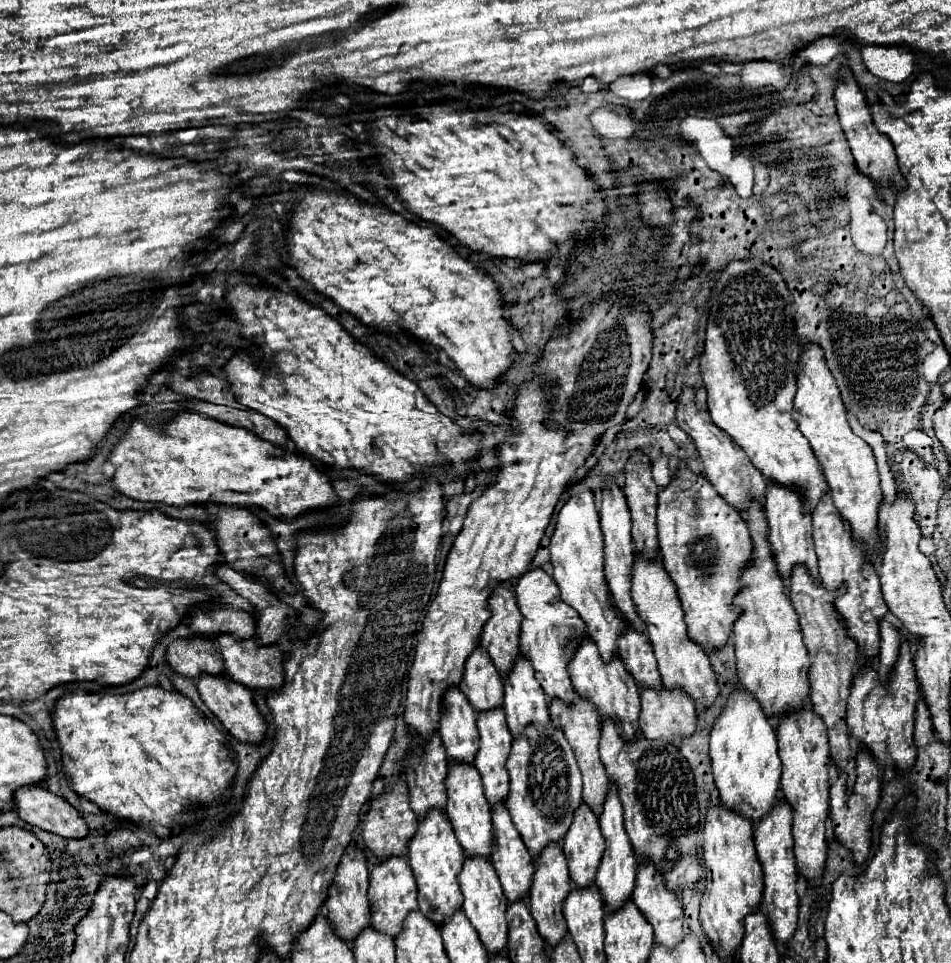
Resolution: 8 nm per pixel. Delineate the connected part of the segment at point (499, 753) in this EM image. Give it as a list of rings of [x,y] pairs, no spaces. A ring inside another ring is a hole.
[[[492,709],[486,713],[478,713],[478,731],[480,731],[480,751],[476,755],[474,767],[478,769],[482,783],[484,783],[484,795],[488,799],[490,805],[498,805],[500,801],[504,803],[508,799],[508,791],[510,791],[510,777],[506,771],[506,759],[510,755],[510,747],[512,747],[512,733],[508,733],[508,725],[506,725],[506,717],[502,709]]]

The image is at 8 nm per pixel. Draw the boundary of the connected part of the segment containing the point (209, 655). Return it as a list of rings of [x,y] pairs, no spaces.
[[[206,637],[194,639],[178,639],[168,647],[166,659],[178,675],[198,679],[202,673],[206,675],[226,675],[222,655],[216,651],[214,643]]]

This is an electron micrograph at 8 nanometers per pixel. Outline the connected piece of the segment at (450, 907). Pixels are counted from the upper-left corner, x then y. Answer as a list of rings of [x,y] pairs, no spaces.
[[[432,809],[424,819],[420,819],[418,831],[408,847],[408,863],[418,883],[420,913],[424,913],[434,925],[440,927],[440,923],[456,913],[464,901],[458,885],[458,873],[464,865],[464,851],[452,831],[448,817],[442,811]]]

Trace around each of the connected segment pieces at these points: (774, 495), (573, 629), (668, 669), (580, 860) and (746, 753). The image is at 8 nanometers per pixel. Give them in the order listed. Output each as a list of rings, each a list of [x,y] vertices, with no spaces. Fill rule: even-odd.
[[[768,481],[766,487],[766,517],[768,517],[768,543],[778,567],[778,575],[788,581],[792,575],[792,569],[796,565],[804,565],[808,573],[818,579],[818,563],[816,563],[816,553],[814,553],[814,543],[812,543],[812,515],[804,511],[802,499],[794,489],[780,487],[776,483]]]
[[[544,569],[526,571],[516,583],[516,599],[522,611],[522,633],[520,633],[520,655],[528,659],[536,671],[536,679],[542,685],[544,693],[552,699],[564,703],[576,701],[576,691],[568,675],[568,663],[574,651],[580,647],[580,641],[588,637],[586,623],[582,617],[560,599],[560,589],[554,579]]]
[[[636,557],[634,571],[632,571],[632,599],[636,603],[636,609],[640,617],[646,623],[648,639],[654,647],[654,655],[658,661],[658,669],[664,681],[666,689],[682,689],[700,705],[700,709],[708,709],[720,689],[716,681],[716,673],[710,667],[706,651],[688,639],[686,623],[684,623],[684,611],[680,607],[680,599],[676,595],[676,587],[672,585],[672,579],[660,565],[648,565],[648,561],[640,561]]]
[[[580,805],[562,843],[570,867],[570,879],[580,889],[590,887],[594,883],[596,871],[606,849],[604,843],[606,841],[600,833],[598,817],[588,805]]]
[[[744,689],[730,695],[728,705],[712,727],[710,759],[720,799],[730,811],[756,823],[772,811],[772,805],[778,803],[782,765],[778,759],[776,733],[774,727],[764,721],[760,705],[756,705],[756,701],[752,701]]]

